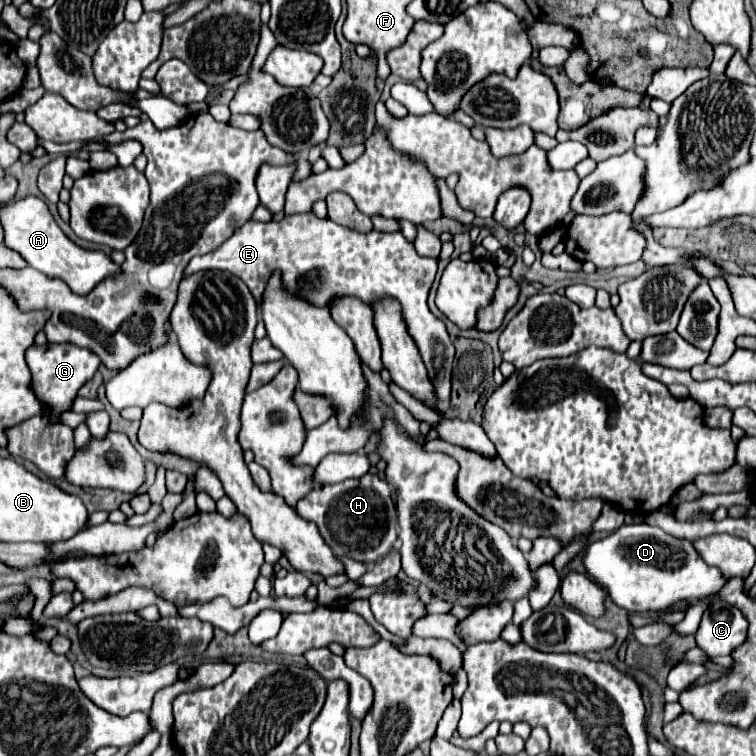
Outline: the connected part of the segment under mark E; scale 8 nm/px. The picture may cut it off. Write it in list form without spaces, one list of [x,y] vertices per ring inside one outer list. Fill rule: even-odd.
[[[313,213],[285,215],[281,221],[269,223],[249,221],[219,249],[193,257],[185,267],[183,277],[205,269],[225,269],[237,275],[253,293],[257,307],[261,305],[267,281],[275,271],[281,271],[281,283],[287,293],[317,307],[329,307],[335,297],[355,297],[371,307],[381,299],[397,299],[407,331],[419,347],[429,377],[435,381],[437,397],[449,401],[455,347],[443,321],[427,307],[427,293],[437,273],[437,259],[417,255],[413,243],[409,243],[403,233],[383,233],[375,229],[359,233],[337,225],[329,217],[319,219]]]

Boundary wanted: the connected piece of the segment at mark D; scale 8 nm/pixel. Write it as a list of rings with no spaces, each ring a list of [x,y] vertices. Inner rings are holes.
[[[649,523],[621,525],[615,533],[589,543],[581,561],[587,575],[609,591],[615,605],[629,613],[665,611],[679,599],[693,601],[715,595],[725,585],[717,567],[707,565],[691,541],[673,537]]]

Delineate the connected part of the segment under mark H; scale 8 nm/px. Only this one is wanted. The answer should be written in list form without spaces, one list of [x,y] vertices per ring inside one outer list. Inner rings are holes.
[[[377,475],[345,479],[335,485],[313,489],[297,503],[297,513],[319,527],[321,537],[339,557],[349,557],[365,565],[379,563],[393,551],[397,539],[397,511],[389,485]]]

